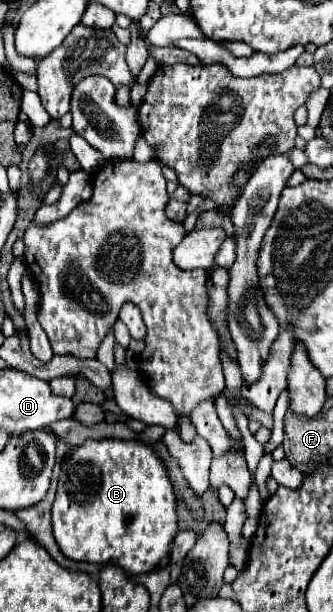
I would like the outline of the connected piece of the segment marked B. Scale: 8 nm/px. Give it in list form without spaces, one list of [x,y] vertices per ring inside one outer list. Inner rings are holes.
[[[87,440],[71,448],[61,464],[57,496],[53,502],[53,536],[61,552],[79,562],[115,564],[127,574],[151,572],[169,554],[177,524],[177,498],[159,454],[139,440]]]

